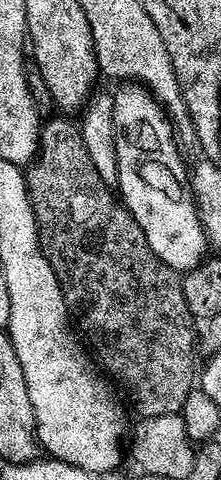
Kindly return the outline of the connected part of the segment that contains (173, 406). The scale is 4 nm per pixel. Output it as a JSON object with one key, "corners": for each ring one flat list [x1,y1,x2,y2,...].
{"corners":[[55,116,47,119,52,119,52,121,44,120,42,122,39,130,39,152,36,153,35,160,30,162,25,169,29,199,33,207,35,222,39,228,39,246,43,248,43,254,49,263,49,267,53,267,53,275,57,275,57,283,61,287,65,303,68,310,73,314,81,333,81,328,83,328,84,334,82,333,82,336,84,338,87,336,91,340,92,346,90,345,90,348,92,350,95,348,99,352,97,361,105,370,106,376,116,386,119,384,127,392,127,397,131,400,131,405,137,413,135,415,144,418,152,417,153,415,180,414,185,403,185,395,189,395,189,391,197,381,197,361,195,365,195,341,197,345,197,329,195,333,195,325,197,325,197,321,189,311,189,303,185,303,185,291,183,290,183,279,180,270,161,263,161,259,157,259,157,255,153,255,153,251,145,239,145,231,141,231,141,227,135,222,126,205,113,192,112,186,103,182,97,167,93,167,93,159,89,159,89,151,85,151,85,139,81,139,81,131,78,124,66,116]]}

